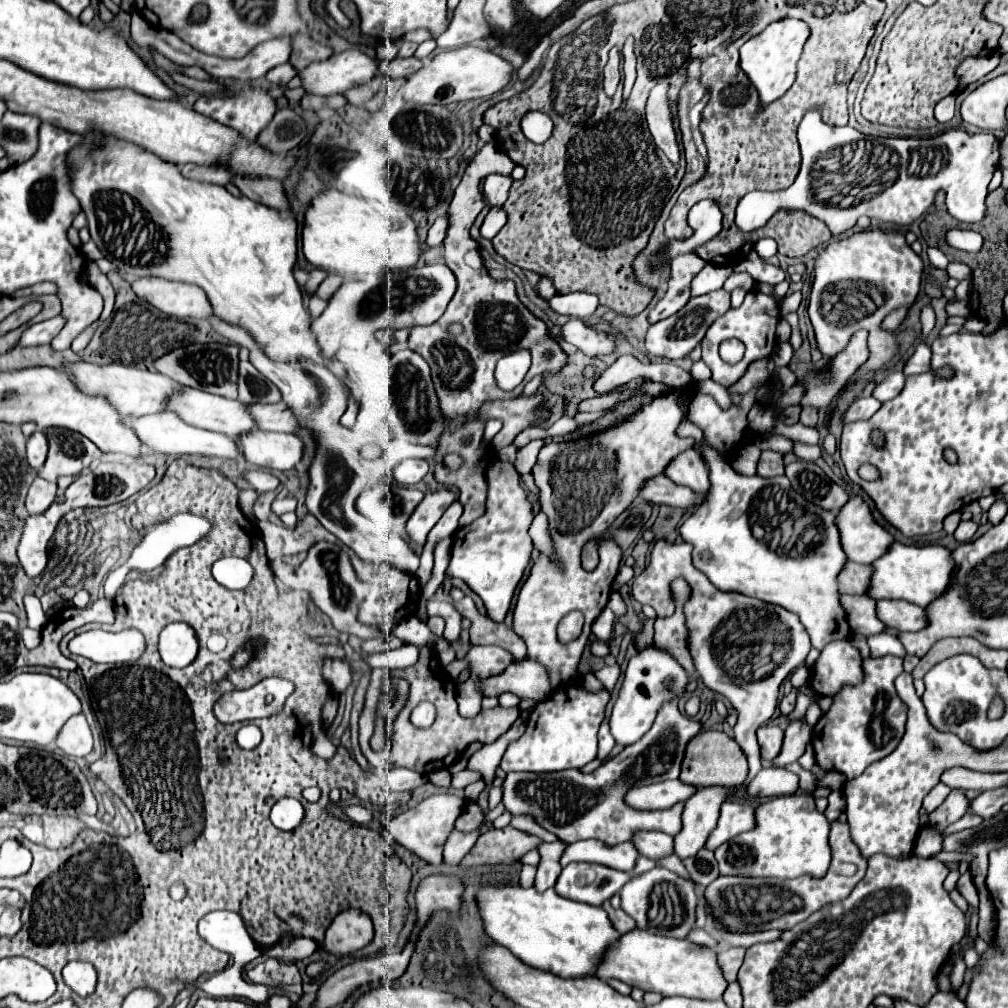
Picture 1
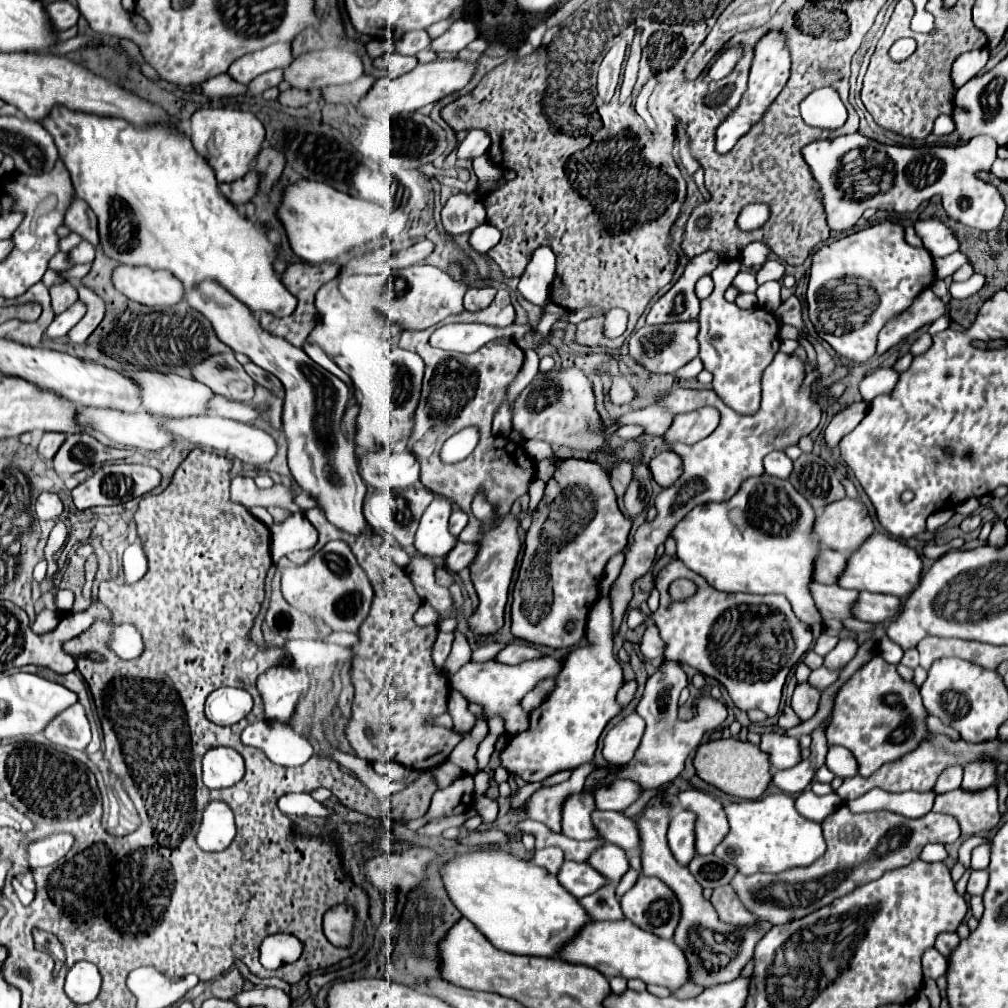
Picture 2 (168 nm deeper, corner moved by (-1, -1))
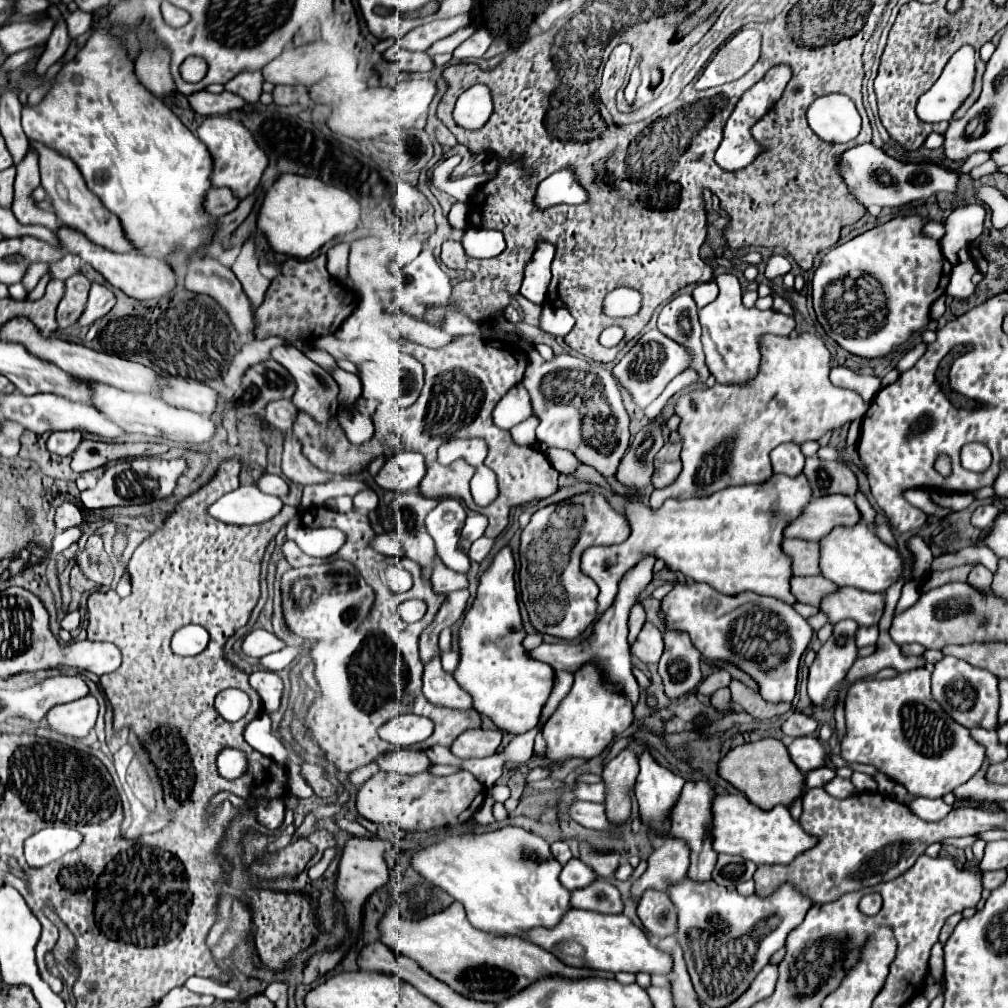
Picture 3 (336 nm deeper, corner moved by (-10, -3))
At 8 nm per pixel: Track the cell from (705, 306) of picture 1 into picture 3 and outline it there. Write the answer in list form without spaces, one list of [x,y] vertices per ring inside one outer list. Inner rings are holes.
[[[652,329],[638,339],[638,343],[624,355],[624,359],[618,365],[614,365],[614,375],[630,391],[636,405],[644,409],[664,391],[664,387],[678,373],[688,369],[690,363],[692,363],[692,353],[686,347],[682,347],[680,343],[674,343],[670,337],[666,337],[658,329]]]

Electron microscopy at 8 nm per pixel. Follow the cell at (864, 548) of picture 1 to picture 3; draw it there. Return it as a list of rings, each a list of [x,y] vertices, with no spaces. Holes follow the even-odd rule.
[[[826,495],[822,499],[812,499],[804,515],[800,515],[790,527],[786,527],[786,537],[798,537],[806,541],[822,541],[836,527],[852,527],[862,521],[852,497],[846,495]]]

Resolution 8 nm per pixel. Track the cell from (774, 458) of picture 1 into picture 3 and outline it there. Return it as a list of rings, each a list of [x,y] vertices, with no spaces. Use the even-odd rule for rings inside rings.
[[[784,443],[782,447],[776,447],[770,455],[770,461],[774,473],[784,473],[788,477],[798,477],[804,469],[804,455],[794,443]]]

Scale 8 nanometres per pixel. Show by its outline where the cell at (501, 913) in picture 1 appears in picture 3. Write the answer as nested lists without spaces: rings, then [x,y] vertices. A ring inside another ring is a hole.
[[[504,827],[484,835],[444,835],[434,845],[412,853],[412,867],[422,873],[426,881],[434,883],[436,887],[450,893],[456,901],[460,901],[476,929],[498,937],[514,935],[528,939],[528,931],[536,927],[556,927],[564,913],[570,909],[570,891],[558,879],[562,865],[556,863],[556,859],[550,855],[550,845],[542,837],[520,827]]]

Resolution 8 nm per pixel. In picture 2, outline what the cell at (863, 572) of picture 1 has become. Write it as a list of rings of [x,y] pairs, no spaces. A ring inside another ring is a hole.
[[[821,549],[813,567],[813,581],[833,585],[839,573],[845,569],[845,561],[847,561],[845,553],[837,553],[833,549]]]

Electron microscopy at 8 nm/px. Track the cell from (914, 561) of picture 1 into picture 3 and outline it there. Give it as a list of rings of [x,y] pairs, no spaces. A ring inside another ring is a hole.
[[[858,523],[854,527],[836,527],[828,539],[820,541],[820,545],[822,577],[834,581],[838,587],[856,587],[870,593],[886,593],[886,589],[900,581],[904,575],[904,557],[900,551],[882,543],[868,523]]]

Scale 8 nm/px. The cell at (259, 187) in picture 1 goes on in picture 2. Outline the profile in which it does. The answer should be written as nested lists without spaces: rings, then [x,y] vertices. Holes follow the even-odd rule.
[[[251,167],[251,171],[249,171],[243,179],[233,181],[233,183],[221,183],[221,185],[219,185],[219,191],[221,191],[235,207],[239,207],[239,205],[243,205],[243,203],[249,203],[249,201],[255,197],[257,187],[259,187],[259,175],[257,175],[257,173],[253,171],[253,167]]]

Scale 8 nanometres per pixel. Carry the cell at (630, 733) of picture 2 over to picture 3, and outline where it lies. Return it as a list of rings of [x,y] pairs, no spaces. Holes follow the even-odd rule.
[[[622,749],[612,761],[604,765],[602,779],[608,787],[606,797],[606,815],[622,827],[630,817],[630,799],[628,789],[634,785],[638,775],[638,753],[632,749]]]

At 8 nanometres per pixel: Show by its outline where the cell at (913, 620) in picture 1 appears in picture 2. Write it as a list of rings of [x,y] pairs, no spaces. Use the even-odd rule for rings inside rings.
[[[859,593],[857,605],[853,605],[853,617],[867,623],[881,623],[885,619],[893,619],[901,611],[901,603],[893,595],[877,595],[877,593]]]

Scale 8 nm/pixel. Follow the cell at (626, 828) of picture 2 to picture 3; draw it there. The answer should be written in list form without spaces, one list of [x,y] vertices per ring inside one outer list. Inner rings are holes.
[[[574,801],[570,807],[570,815],[574,821],[578,821],[580,825],[588,827],[588,829],[612,829],[614,823],[608,821],[606,817],[606,809],[600,803],[586,803],[586,801]]]

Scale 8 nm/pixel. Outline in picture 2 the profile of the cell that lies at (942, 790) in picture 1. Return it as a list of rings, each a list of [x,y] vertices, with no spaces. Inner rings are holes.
[[[991,785],[989,789],[983,789],[981,793],[965,793],[965,789],[955,789],[943,795],[937,795],[933,811],[949,813],[953,815],[963,835],[977,835],[983,831],[993,829],[1001,815],[997,809],[997,789]]]

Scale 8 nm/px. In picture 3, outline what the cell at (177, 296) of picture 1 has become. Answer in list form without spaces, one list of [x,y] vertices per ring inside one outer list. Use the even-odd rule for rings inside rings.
[[[62,227],[58,231],[58,239],[68,253],[80,255],[86,263],[96,267],[112,287],[124,291],[132,299],[138,299],[138,301],[160,299],[162,295],[168,295],[178,283],[176,271],[164,259],[152,259],[152,257],[144,257],[144,255],[134,255],[134,253],[118,255],[118,253],[106,251],[104,247],[94,247],[94,243],[90,243],[84,235],[78,235],[78,231],[70,231],[68,227]]]

